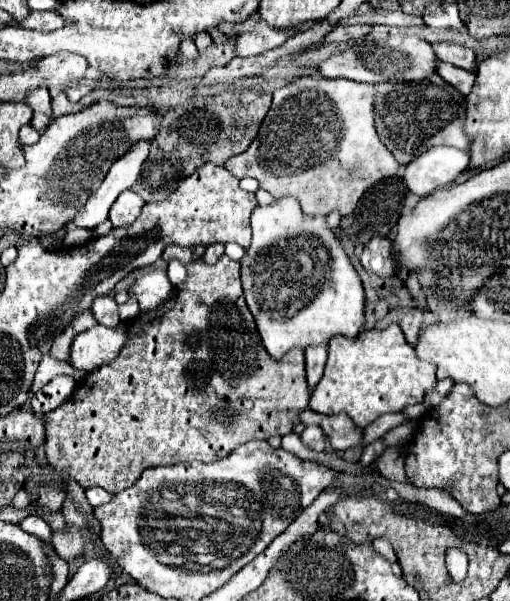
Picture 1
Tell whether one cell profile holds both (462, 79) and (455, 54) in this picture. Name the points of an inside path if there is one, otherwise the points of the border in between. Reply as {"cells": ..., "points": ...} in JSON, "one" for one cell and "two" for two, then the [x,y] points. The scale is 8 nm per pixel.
{"cells":"two","points":[[437,61],[447,62],[464,70],[475,71]]}

